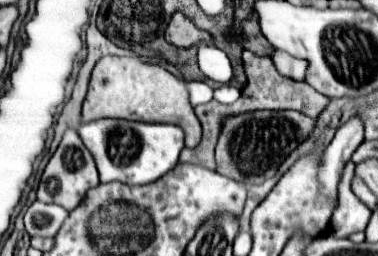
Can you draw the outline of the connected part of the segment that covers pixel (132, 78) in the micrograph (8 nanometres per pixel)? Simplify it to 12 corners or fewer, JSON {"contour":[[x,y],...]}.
{"contour":[[104,56],[82,120],[124,118],[202,138],[188,82],[158,64]]}

